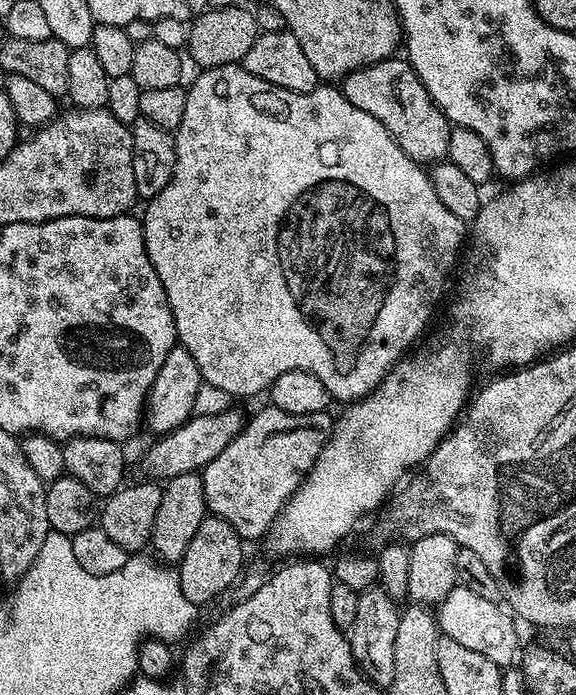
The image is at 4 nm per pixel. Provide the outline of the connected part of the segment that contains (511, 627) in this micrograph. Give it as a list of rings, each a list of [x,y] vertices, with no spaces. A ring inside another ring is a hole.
[[[457,586],[450,590],[450,594],[446,594],[446,598],[435,609],[435,613],[436,622],[445,637],[466,646],[469,650],[474,650],[474,654],[482,654],[482,658],[490,658],[490,662],[494,662],[494,666],[501,670],[511,669],[515,665],[512,664],[515,660],[517,663],[522,652],[520,636],[516,633],[517,621],[503,603],[495,604],[490,602],[490,598],[481,598],[474,594],[474,590]]]

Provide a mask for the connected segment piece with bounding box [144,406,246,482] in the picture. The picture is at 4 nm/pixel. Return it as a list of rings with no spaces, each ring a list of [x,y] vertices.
[[[233,406],[193,415],[192,419],[174,431],[165,432],[159,438],[153,439],[156,441],[144,452],[144,472],[148,475],[145,477],[163,482],[178,474],[200,472],[210,462],[214,462],[214,458],[218,458],[218,454],[222,454],[222,450],[226,450],[226,446],[230,446],[230,442],[234,442],[234,438],[238,438],[244,428],[246,416],[238,408]]]

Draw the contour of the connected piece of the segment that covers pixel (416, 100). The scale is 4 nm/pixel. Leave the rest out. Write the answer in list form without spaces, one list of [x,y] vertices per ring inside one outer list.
[[[389,58],[354,70],[344,77],[342,91],[350,106],[358,106],[358,110],[370,114],[370,118],[378,118],[394,142],[398,142],[398,146],[402,146],[405,154],[417,164],[431,166],[447,157],[453,125],[448,123],[446,114],[442,114],[434,98],[430,98],[426,86],[422,86],[407,59]]]

